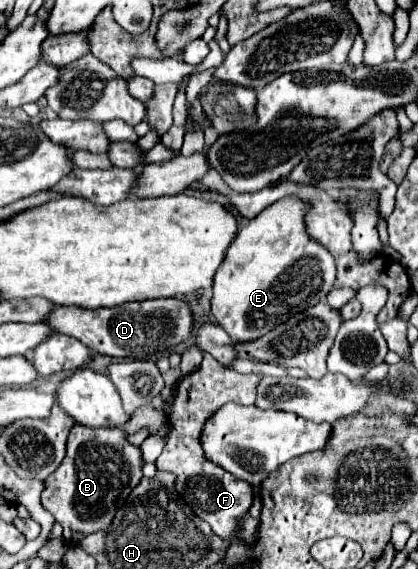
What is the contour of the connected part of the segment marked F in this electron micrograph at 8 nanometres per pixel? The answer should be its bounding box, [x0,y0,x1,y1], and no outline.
[152,354,262,540]

